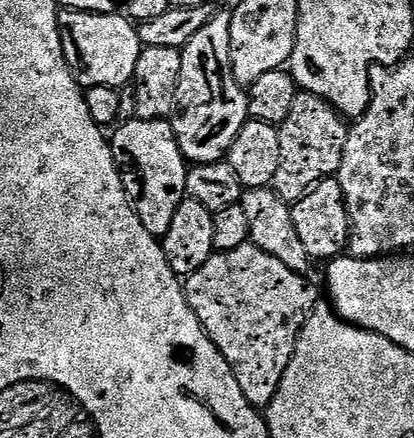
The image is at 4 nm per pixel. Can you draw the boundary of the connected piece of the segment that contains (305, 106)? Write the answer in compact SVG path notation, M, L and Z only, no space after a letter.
M304 90L298 91L287 118L278 127L279 162L270 183L274 193L282 201L294 204L318 181L336 175L342 164L348 129L340 113L325 100Z

